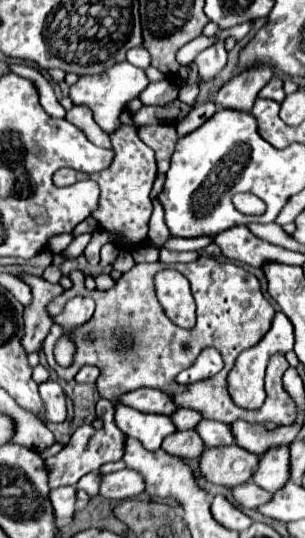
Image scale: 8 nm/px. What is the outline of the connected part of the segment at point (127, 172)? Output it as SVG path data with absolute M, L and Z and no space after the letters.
M123 124L117 132L113 132L111 144L113 144L115 156L109 168L95 174L79 172L73 168L61 168L53 174L53 182L55 186L71 186L77 180L87 180L87 178L95 180L101 186L101 200L99 200L99 208L93 214L99 214L101 228L111 230L111 232L121 232L131 244L141 244L147 238L147 222L153 210L149 192L157 177L155 156L153 156L153 150L141 142L133 126Z

